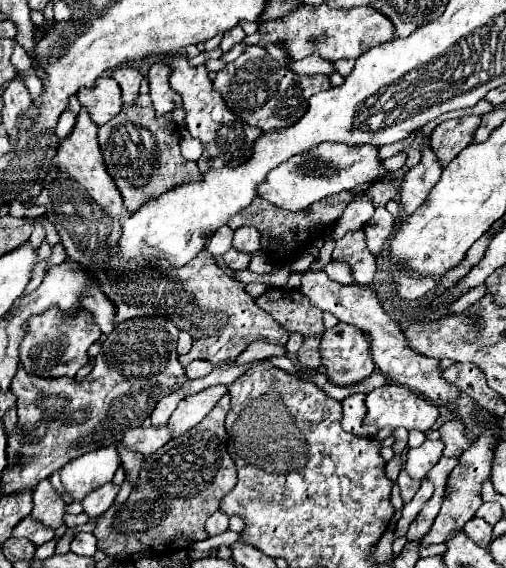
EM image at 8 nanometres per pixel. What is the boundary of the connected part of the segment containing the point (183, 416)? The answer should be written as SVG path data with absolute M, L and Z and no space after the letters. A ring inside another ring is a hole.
M215 385L209 387L197 395L189 395L185 397L177 409L173 411L171 419L167 421L167 427L173 427L173 437L183 435L187 429L195 427L199 421L203 421L207 417L207 413L211 411L211 407L215 407L215 403L227 393L225 385Z

